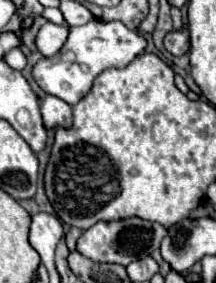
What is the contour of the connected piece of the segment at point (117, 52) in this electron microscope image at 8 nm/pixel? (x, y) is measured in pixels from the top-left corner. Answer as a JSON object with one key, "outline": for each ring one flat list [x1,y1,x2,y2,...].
{"outline":[[90,20,84,26,70,28,64,48,54,58,44,58,34,66,34,78,46,94,58,96,68,104,76,104,92,88,92,80,106,68,124,68,146,48,146,40,128,30,122,22]]}

